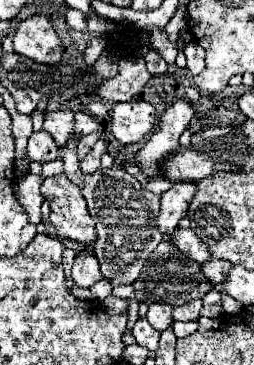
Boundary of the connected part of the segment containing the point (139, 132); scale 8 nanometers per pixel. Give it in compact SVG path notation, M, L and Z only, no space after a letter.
M130 100L114 104L110 110L110 132L122 144L140 142L152 128L156 110L146 100Z

